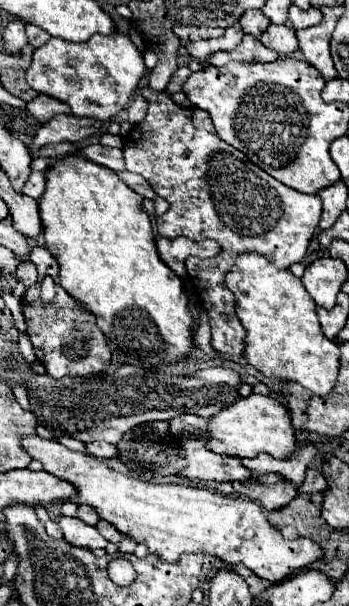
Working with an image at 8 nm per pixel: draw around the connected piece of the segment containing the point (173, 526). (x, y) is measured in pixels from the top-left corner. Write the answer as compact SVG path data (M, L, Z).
M40 436L34 438L24 438L22 440L24 450L34 458L40 460L44 470L68 480L76 486L78 494L72 498L72 502L76 504L88 504L94 506L100 514L102 520L108 520L110 524L114 524L118 530L126 532L128 536L132 536L136 542L146 542L152 554L158 554L162 560L166 562L176 562L180 558L180 554L184 552L204 552L204 554L212 554L218 556L222 560L226 560L232 566L246 566L248 570L252 570L258 578L270 580L270 582L280 582L282 578L294 574L298 570L298 566L308 566L314 560L322 558L322 548L308 540L308 538L296 538L296 540L286 540L282 538L282 534L268 522L264 510L260 504L248 500L248 498L234 498L234 496L224 496L218 492L210 492L206 488L196 488L196 486L184 486L184 484L150 484L150 482L142 482L124 474L118 474L114 470L110 470L106 464L90 458L88 454L80 454L80 452L72 452L68 448L64 448L60 442L52 442L52 440L44 440Z

